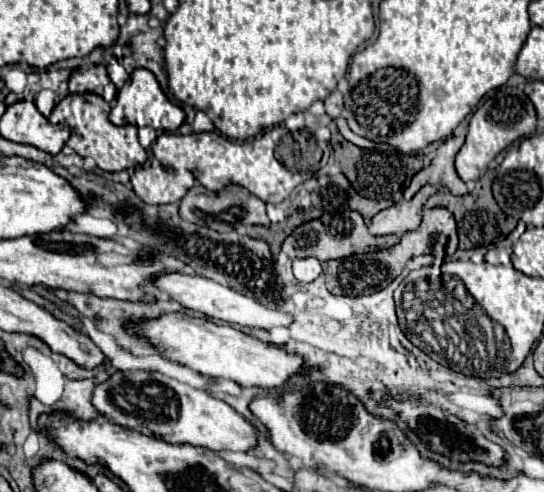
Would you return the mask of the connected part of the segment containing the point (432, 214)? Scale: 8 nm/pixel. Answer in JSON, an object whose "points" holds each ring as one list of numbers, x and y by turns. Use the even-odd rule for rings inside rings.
{"points":[[426,208,424,210,424,220,420,224,420,228,406,232,402,236,402,240,388,248,388,250,380,250,380,252,368,252,368,254,352,254,348,258,340,258,340,260,328,260,322,264,324,276,326,276,326,288,332,294,344,294,344,296,366,296,366,294,374,294,380,292,382,288,386,288,404,268,404,264,412,258,412,256,420,256,420,254,432,254,432,246,434,246,434,236,436,234,444,234,442,240,446,238,446,244,452,246,452,250,456,250,456,222,452,218,452,214,446,208]]}

